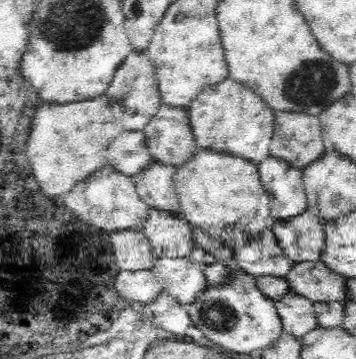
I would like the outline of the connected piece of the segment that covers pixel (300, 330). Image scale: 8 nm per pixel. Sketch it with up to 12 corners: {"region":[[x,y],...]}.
{"region":[[290,290],[274,304],[283,332],[318,326],[314,302]]}

